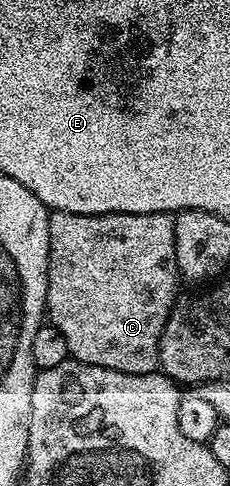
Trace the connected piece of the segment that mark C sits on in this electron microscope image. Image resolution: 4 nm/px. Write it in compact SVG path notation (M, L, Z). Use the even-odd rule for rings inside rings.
M53 211L48 220L50 237L50 259L48 260L48 292L46 293L46 314L49 325L54 326L64 336L68 344L70 358L75 362L92 364L100 368L112 368L116 372L129 374L153 374L159 369L158 345L164 332L164 324L179 297L178 282L180 275L176 264L176 232L174 231L174 214L148 212L147 214L69 214Z

